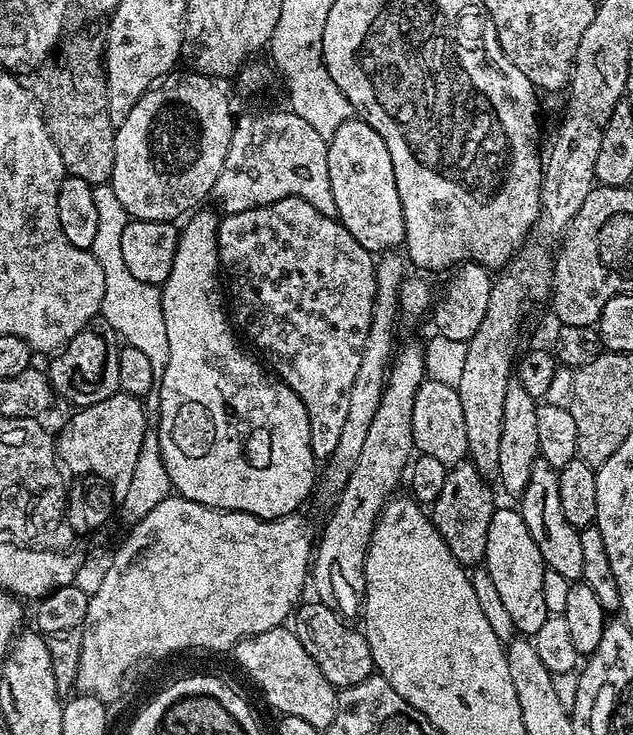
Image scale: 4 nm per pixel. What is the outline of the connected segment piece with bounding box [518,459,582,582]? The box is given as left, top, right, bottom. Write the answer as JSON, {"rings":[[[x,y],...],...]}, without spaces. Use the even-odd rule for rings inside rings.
{"rings":[[[536,460],[530,482],[523,496],[519,497],[518,511],[526,522],[526,530],[530,530],[534,543],[538,546],[538,554],[542,554],[545,569],[549,573],[557,572],[564,582],[576,582],[582,577],[582,542],[577,528],[570,526],[570,522],[566,522],[562,514],[556,474],[557,469],[550,467],[544,460]]]}

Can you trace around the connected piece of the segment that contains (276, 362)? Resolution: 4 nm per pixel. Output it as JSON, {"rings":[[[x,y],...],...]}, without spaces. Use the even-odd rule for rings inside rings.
{"rings":[[[293,196],[282,198],[278,202],[267,204],[266,206],[227,213],[221,219],[216,241],[218,242],[218,254],[220,255],[220,266],[223,275],[226,277],[227,283],[228,280],[232,283],[232,300],[230,296],[230,304],[231,307],[232,304],[236,307],[234,320],[238,325],[239,331],[241,333],[248,332],[249,338],[264,351],[265,357],[263,356],[263,359],[265,361],[268,359],[272,363],[270,365],[271,371],[279,379],[283,380],[285,384],[288,384],[290,390],[294,390],[294,394],[298,394],[298,398],[302,398],[302,402],[306,406],[306,414],[310,418],[310,446],[312,447],[312,452],[316,456],[317,461],[327,461],[328,457],[334,454],[334,446],[338,446],[338,438],[342,434],[342,426],[346,423],[346,412],[350,410],[348,395],[354,386],[354,378],[358,375],[358,364],[362,362],[366,334],[370,334],[370,326],[372,325],[372,311],[374,310],[372,299],[376,297],[376,260],[373,253],[366,251],[342,227],[339,220],[314,210],[314,206],[310,206],[310,202],[299,200]]]}

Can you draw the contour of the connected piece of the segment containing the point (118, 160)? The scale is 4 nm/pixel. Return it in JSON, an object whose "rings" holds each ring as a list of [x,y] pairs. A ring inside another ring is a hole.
{"rings":[[[191,70],[180,71],[173,71],[153,86],[136,103],[134,110],[130,110],[130,114],[126,114],[126,122],[122,122],[122,126],[116,129],[116,137],[114,138],[114,170],[112,171],[110,183],[114,194],[118,194],[118,199],[122,201],[122,206],[126,206],[129,217],[134,220],[166,220],[176,222],[181,218],[187,217],[193,210],[199,209],[203,205],[200,203],[212,196],[214,186],[218,182],[218,174],[222,174],[222,162],[226,162],[226,150],[230,150],[234,111],[232,112],[231,106],[228,105],[227,94],[216,85],[219,83],[211,76],[204,76],[201,72],[193,72]]]}

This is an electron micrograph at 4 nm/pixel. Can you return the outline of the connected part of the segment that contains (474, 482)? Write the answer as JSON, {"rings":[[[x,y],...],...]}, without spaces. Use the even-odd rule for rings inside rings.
{"rings":[[[470,462],[453,464],[448,469],[446,483],[438,498],[430,506],[432,525],[442,534],[442,542],[450,546],[457,562],[476,566],[486,554],[486,534],[490,534],[490,518],[496,513],[498,501],[492,497],[492,488],[485,476]]]}

